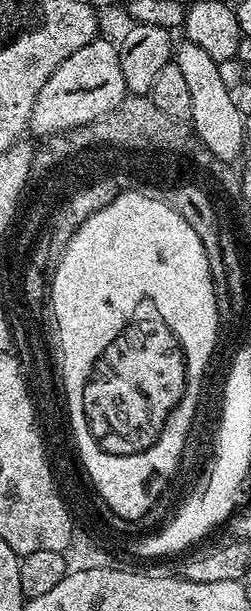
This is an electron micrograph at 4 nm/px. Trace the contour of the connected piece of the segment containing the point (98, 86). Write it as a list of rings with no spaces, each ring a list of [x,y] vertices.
[[[93,39],[85,46],[81,46],[81,50],[77,50],[77,54],[69,54],[69,58],[65,58],[65,62],[61,62],[61,66],[57,66],[57,70],[53,70],[53,74],[47,79],[45,86],[41,86],[41,94],[31,111],[29,125],[30,131],[32,133],[35,131],[39,138],[46,138],[52,136],[54,132],[64,132],[73,126],[93,122],[97,118],[109,114],[109,110],[117,107],[123,97],[128,95],[125,78],[121,78],[119,49],[114,43],[110,44],[109,41],[103,39]]]

